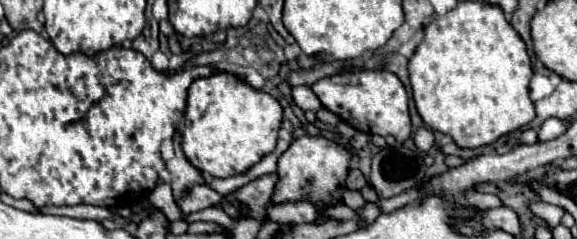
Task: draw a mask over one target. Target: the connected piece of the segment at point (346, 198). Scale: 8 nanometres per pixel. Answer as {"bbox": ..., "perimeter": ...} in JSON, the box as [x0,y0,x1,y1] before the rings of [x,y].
{"bbox":[342,189,366,211],"perimeter":[[[349,189],[344,190],[342,200],[348,207],[353,209],[354,211],[363,208],[366,204],[366,201],[359,191],[351,191]]]}

